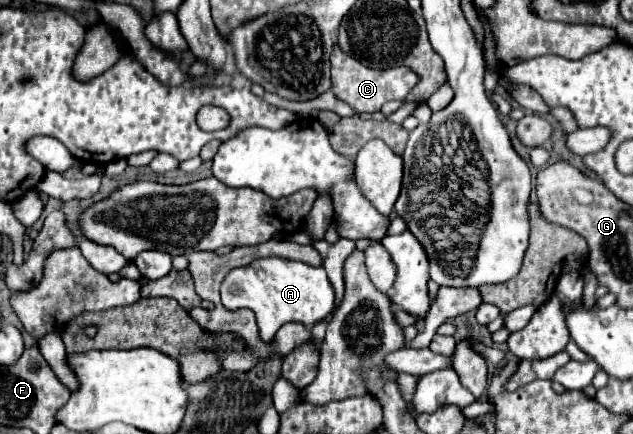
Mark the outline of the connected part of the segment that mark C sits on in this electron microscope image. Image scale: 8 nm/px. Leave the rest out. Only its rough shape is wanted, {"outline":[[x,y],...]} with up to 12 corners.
{"outline":[[334,47],[332,91],[358,113],[404,101],[420,77],[370,69]]}

